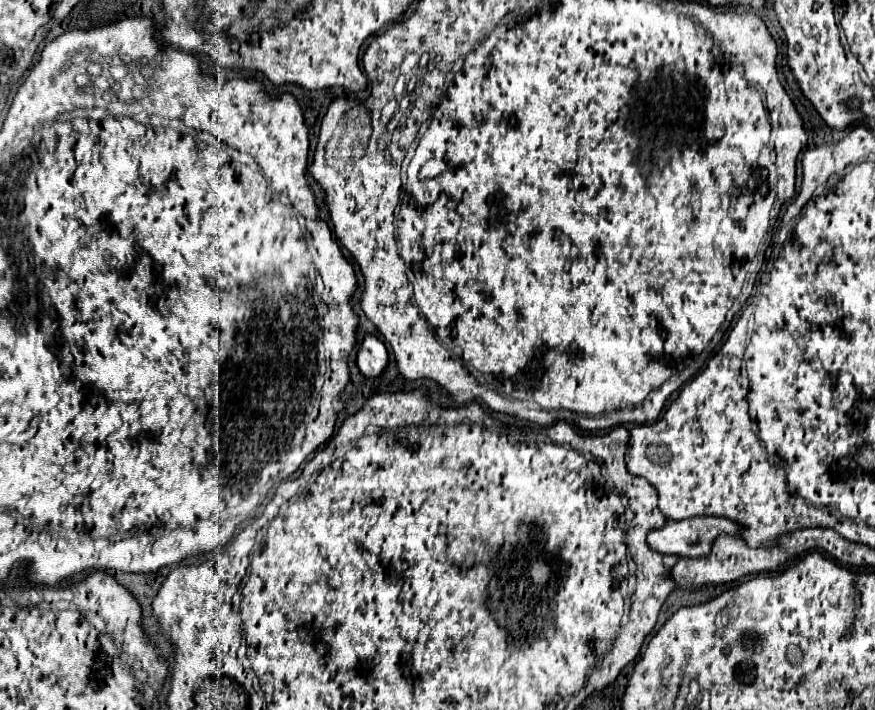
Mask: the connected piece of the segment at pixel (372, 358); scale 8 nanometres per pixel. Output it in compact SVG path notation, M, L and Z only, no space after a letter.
M366 335L360 343L360 349L356 353L356 367L364 377L378 377L388 365L388 353L384 343L374 337Z

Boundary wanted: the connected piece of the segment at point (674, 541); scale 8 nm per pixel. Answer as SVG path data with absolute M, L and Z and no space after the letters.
M692 517L684 521L666 519L664 527L652 529L646 537L646 543L666 555L686 555L700 557L708 555L714 539L720 533L738 535L742 527L724 517Z

